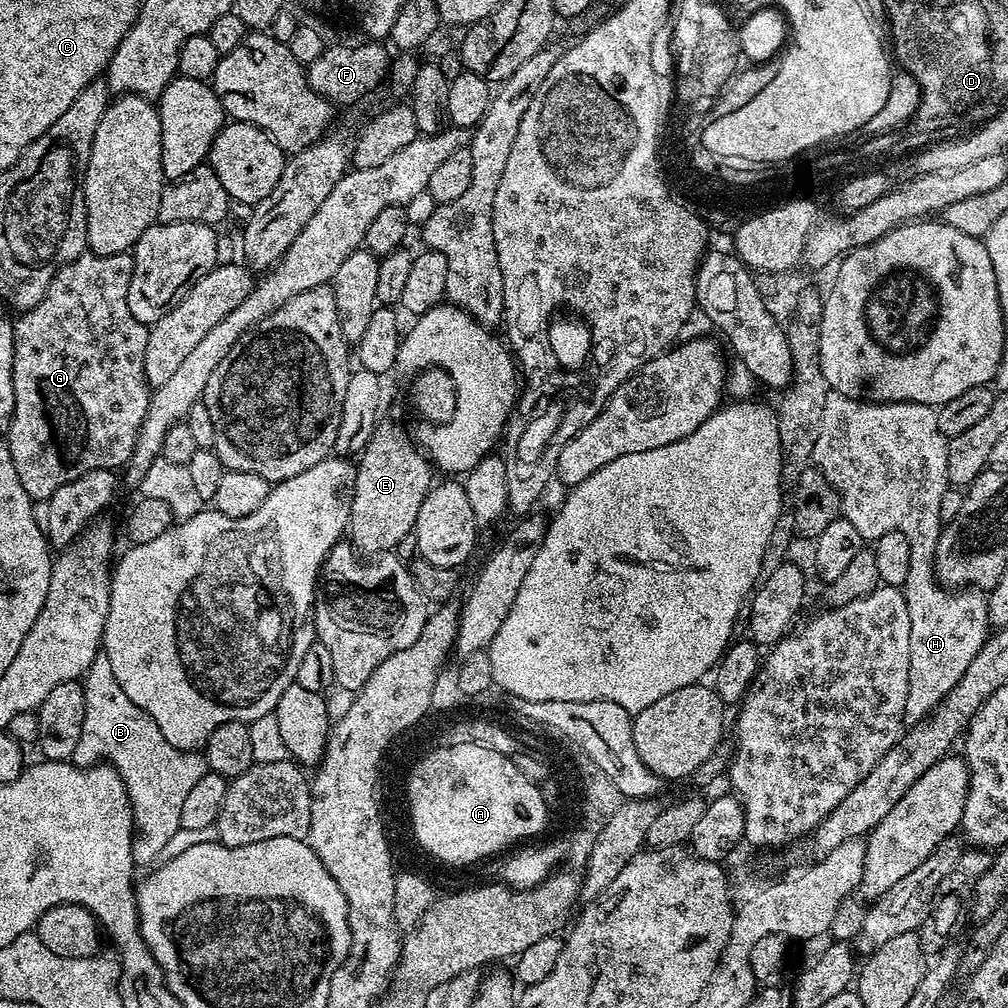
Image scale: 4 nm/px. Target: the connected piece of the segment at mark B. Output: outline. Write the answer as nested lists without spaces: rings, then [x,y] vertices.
[[[101,654],[94,658],[94,662],[82,677],[82,683],[86,698],[86,718],[82,722],[82,738],[78,738],[78,746],[74,749],[71,763],[91,766],[107,762],[118,770],[132,803],[133,854],[137,858],[144,859],[145,856],[148,860],[154,859],[155,856],[163,857],[168,852],[170,838],[174,838],[174,834],[180,828],[182,806],[186,802],[186,797],[199,779],[208,773],[208,763],[199,751],[172,746],[162,734],[162,730],[158,730],[158,722],[154,722],[154,718],[146,714],[146,710],[134,706],[134,702],[126,698],[122,686],[118,686],[118,678],[114,678],[114,670],[110,670],[108,656]]]

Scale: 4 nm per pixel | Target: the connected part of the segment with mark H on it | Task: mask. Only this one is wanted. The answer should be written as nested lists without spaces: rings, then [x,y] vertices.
[[[829,391],[812,456],[812,464],[838,490],[843,519],[848,520],[866,542],[874,542],[887,532],[901,532],[910,538],[910,574],[906,574],[902,591],[906,610],[910,610],[910,682],[904,714],[912,722],[930,716],[944,701],[946,694],[958,686],[958,680],[966,674],[966,668],[974,662],[978,650],[982,650],[990,635],[985,593],[974,588],[949,590],[938,586],[936,579],[936,543],[942,527],[942,494],[946,494],[950,487],[946,474],[948,442],[949,437],[938,430],[933,405],[913,400],[855,400],[841,392]]]

